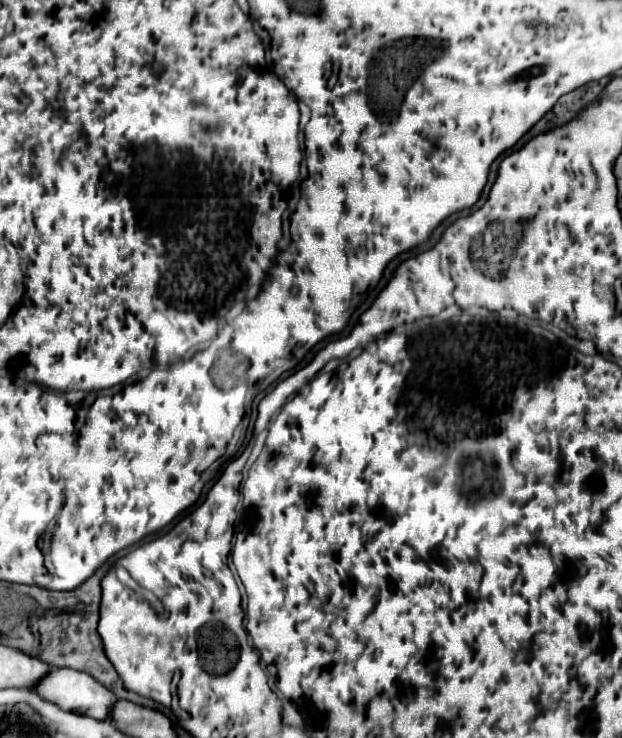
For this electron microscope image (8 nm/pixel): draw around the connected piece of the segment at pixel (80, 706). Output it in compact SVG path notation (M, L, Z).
M55 668L33 690L43 700L59 706L61 710L107 718L113 702L117 700L105 686L93 680L87 672L71 668Z

